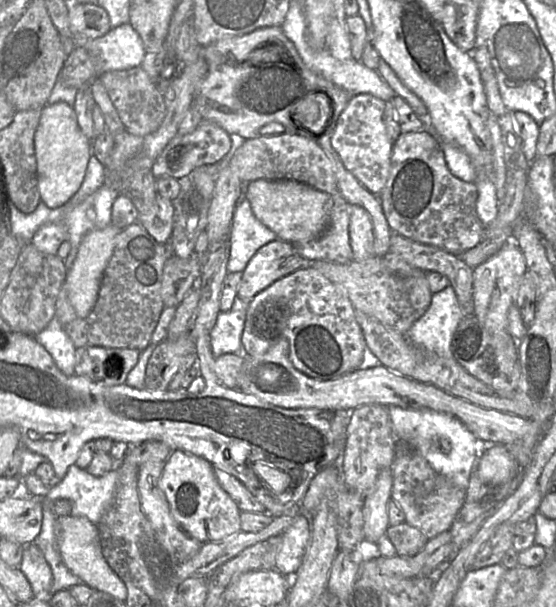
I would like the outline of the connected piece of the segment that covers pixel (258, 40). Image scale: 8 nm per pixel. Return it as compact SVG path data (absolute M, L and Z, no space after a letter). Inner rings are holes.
M281 26L259 28L248 34L223 38L203 47L208 72L199 84L193 100L193 106L200 113L202 120L216 123L228 134L244 139L257 138L263 135L261 130L266 125L279 123L284 127L285 133L316 142L333 164L339 193L349 205L361 206L368 212L374 230L374 257L388 254L392 230L379 196L369 192L346 170L331 144L336 121L353 95L310 70ZM315 93L324 93L331 101L331 118L324 131L318 134L302 128L292 118L293 108L304 97Z

